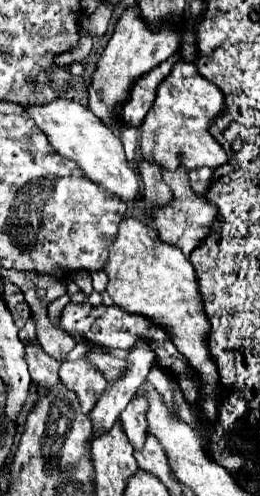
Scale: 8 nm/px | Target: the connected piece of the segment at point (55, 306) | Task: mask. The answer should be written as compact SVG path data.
M65 294L57 298L56 300L52 301L48 305L49 319L51 319L53 325L55 326L59 325L59 317L61 316L61 310L69 302L70 302L70 296L68 294Z

